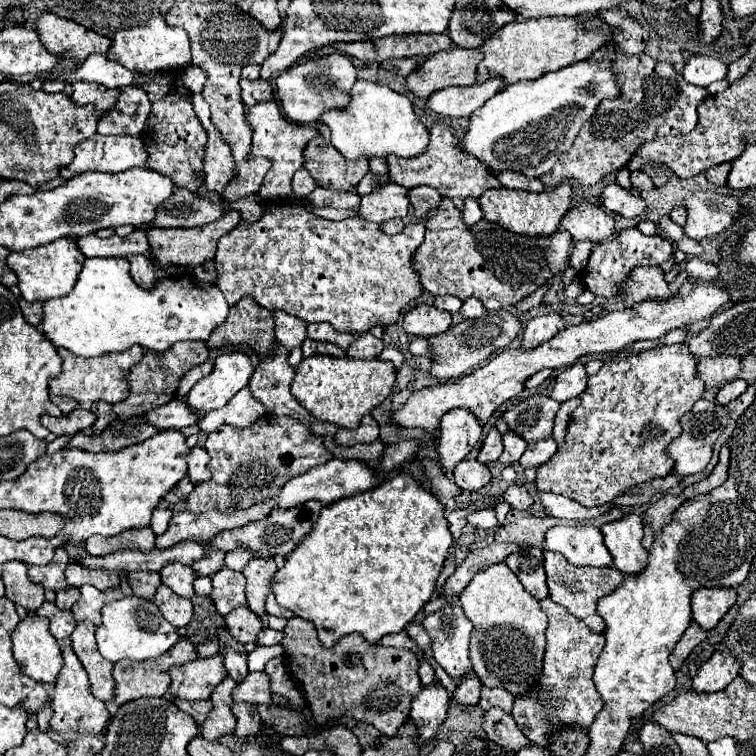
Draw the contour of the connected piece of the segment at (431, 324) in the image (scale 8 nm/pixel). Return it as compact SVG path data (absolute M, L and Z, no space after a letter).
M416 305L412 311L404 315L404 331L414 337L430 337L440 335L450 329L452 315L448 311L440 311L434 305Z

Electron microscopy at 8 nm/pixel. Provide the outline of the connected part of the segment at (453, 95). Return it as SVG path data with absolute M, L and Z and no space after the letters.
M494 77L482 85L440 89L438 93L432 93L432 97L426 99L426 107L446 117L468 117L478 107L482 107L492 95L496 95L500 91L500 85L502 79Z

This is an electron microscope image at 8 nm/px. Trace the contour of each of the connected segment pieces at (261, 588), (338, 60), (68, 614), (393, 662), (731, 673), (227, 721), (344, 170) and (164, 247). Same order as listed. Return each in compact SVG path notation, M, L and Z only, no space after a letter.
M250 559L242 569L246 577L248 607L260 617L264 615L264 599L270 593L270 577L276 573L274 559Z
M332 53L332 69L326 67L324 59L308 59L282 71L276 79L276 93L284 115L294 123L318 123L320 117L330 109L344 109L350 101L352 85L356 83L356 67L342 53Z
M48 601L42 603L42 607L38 611L34 611L34 615L50 619L50 631L58 641L68 639L76 627L72 611L62 611L54 603L48 603Z
M300 617L288 619L280 645L284 647L284 657L288 657L288 673L304 691L304 699L318 725L334 717L354 717L394 737L408 719L410 701L422 689L416 677L416 655L408 649L370 645L356 633L342 637L332 649L326 649L318 641L312 623Z
M716 651L692 679L692 691L696 693L716 693L722 691L740 671L740 663L724 651Z
M226 677L210 695L214 709L208 713L202 725L202 737L208 741L218 741L222 735L228 735L236 729L236 717L232 713L232 689L234 679Z
M318 125L318 137L314 137L304 149L304 169L312 175L318 187L354 191L368 173L368 159L346 161L330 143L330 129L326 125Z
M226 211L220 221L194 227L194 229L158 229L158 227L148 227L148 243L150 243L150 253L158 265L178 265L178 267L196 267L206 263L208 259L214 257L216 253L216 243L222 235L230 233L236 225L240 223L240 213L238 211Z

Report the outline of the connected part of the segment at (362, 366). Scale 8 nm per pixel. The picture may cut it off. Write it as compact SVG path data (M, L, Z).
M312 355L308 359L302 359L296 367L292 395L318 421L334 423L344 429L356 429L356 425L360 425L360 419L390 395L394 379L396 367L390 361Z

